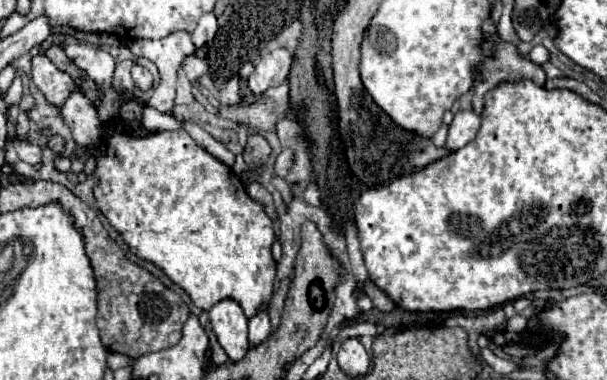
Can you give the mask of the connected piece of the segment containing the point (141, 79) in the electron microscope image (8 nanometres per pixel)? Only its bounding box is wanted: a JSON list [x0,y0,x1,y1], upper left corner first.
[131,64,153,90]

